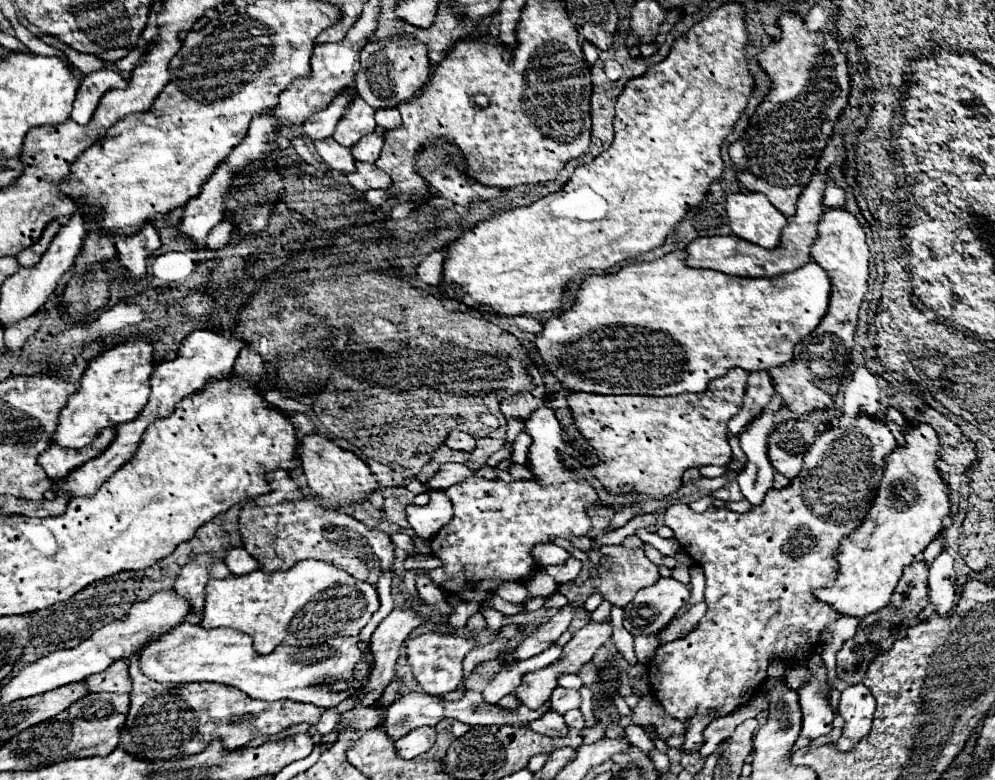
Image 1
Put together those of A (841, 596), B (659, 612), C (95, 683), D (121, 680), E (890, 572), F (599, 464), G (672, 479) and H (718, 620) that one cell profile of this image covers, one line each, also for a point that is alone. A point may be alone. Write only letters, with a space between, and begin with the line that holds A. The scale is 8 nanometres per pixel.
A E
B
C D
F G
H

